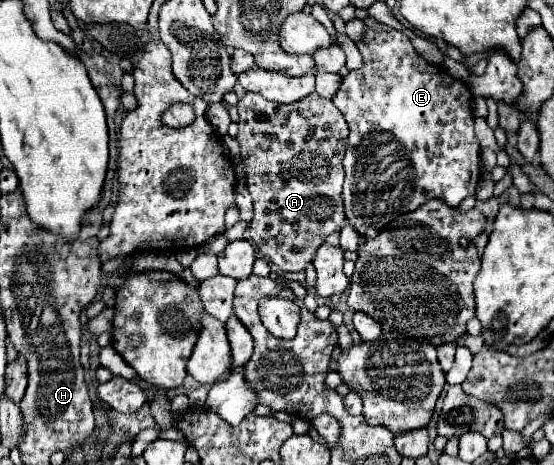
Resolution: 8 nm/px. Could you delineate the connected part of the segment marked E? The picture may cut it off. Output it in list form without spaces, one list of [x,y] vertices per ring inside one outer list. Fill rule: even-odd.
[[[378,24],[376,28],[366,28],[364,30],[364,36],[360,42],[356,42],[360,54],[362,54],[362,60],[364,64],[358,68],[358,70],[350,70],[348,76],[342,80],[340,84],[340,90],[336,92],[336,96],[332,98],[334,106],[344,114],[346,122],[348,122],[348,128],[350,128],[350,136],[348,136],[348,148],[346,148],[346,154],[344,154],[344,170],[346,170],[346,180],[344,180],[344,188],[342,188],[342,200],[344,200],[344,214],[350,222],[350,226],[364,238],[376,238],[392,220],[394,216],[398,214],[406,214],[406,212],[412,212],[416,210],[418,206],[426,204],[428,200],[432,198],[438,198],[442,202],[446,202],[448,206],[458,206],[464,198],[472,196],[476,192],[476,186],[478,186],[478,180],[480,180],[480,144],[478,144],[478,138],[474,134],[474,116],[472,116],[472,110],[470,110],[470,100],[472,100],[472,92],[470,88],[460,82],[460,80],[454,80],[452,76],[448,76],[446,72],[442,72],[440,68],[428,64],[412,46],[410,38],[400,32],[400,30],[394,30],[386,24]]]

